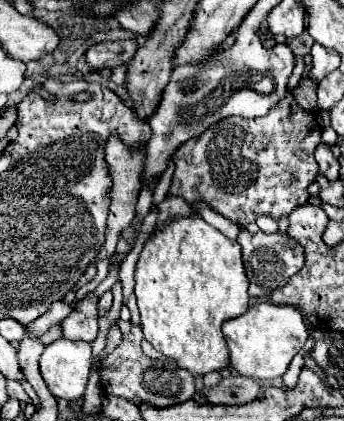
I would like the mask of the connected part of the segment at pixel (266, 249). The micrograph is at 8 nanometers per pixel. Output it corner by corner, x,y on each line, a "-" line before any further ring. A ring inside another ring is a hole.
240,229
238,243
242,245
242,261
250,279
250,297
270,295
274,289
286,285
288,279
296,275
304,265
304,247
288,233
258,231
256,235
250,235
246,229

